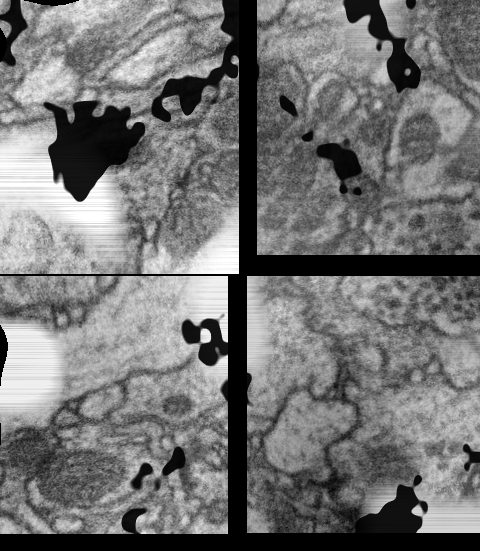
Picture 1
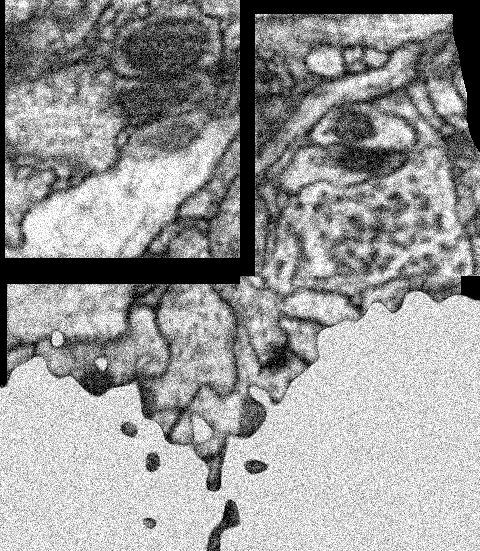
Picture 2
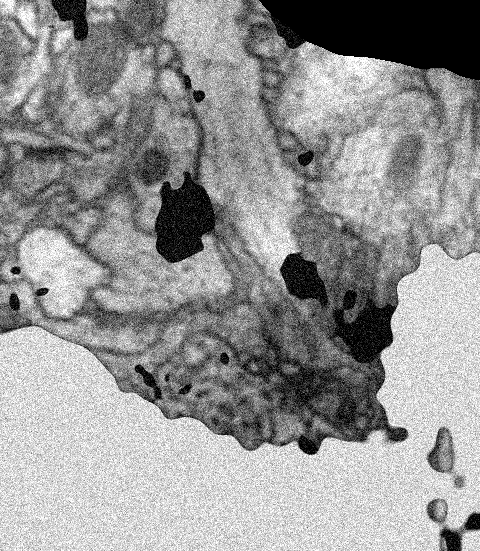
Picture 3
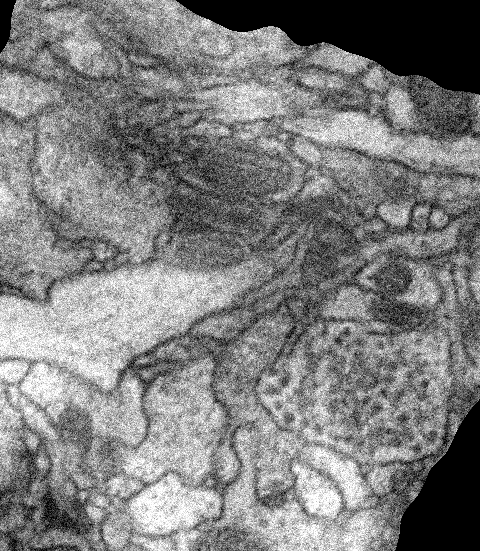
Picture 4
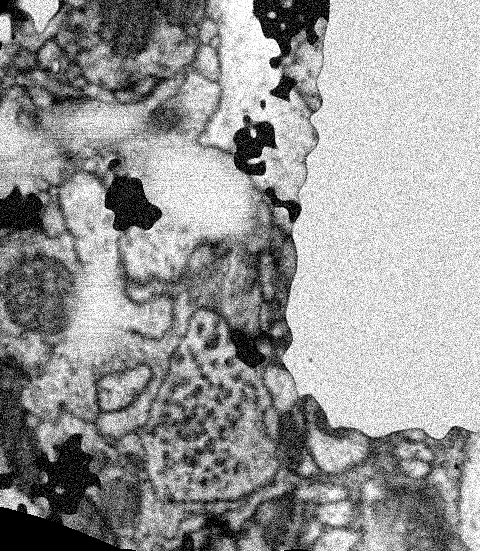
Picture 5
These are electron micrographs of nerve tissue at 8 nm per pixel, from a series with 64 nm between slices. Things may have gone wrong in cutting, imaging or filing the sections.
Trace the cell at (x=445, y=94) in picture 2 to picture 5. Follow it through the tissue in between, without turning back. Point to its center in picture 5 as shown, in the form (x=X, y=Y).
(x=333, y=515)

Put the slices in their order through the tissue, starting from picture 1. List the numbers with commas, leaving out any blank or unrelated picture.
1, 3, 5, 4, 2

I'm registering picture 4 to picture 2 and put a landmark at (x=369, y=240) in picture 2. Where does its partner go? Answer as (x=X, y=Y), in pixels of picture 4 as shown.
(x=367, y=386)

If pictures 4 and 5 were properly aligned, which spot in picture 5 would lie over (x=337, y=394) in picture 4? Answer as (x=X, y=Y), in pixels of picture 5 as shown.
(x=201, y=399)

